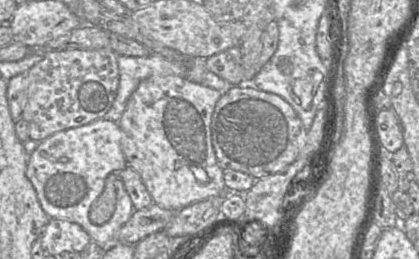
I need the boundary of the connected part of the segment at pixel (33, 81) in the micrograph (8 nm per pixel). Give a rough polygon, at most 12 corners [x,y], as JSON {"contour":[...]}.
{"contour":[[110,48],[46,52],[27,72],[30,139],[103,119]]}

